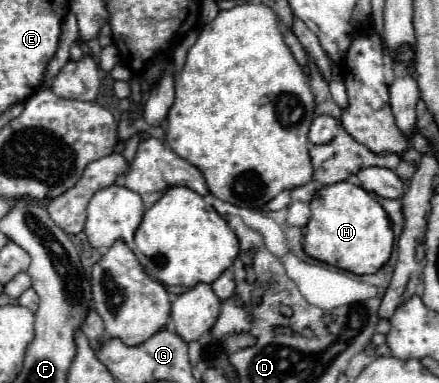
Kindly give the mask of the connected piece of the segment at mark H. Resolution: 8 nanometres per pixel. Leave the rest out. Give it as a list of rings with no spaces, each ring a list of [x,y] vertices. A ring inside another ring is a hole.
[[[353,182],[327,184],[309,202],[311,218],[305,226],[303,250],[315,260],[327,262],[351,274],[375,274],[391,256],[393,230],[383,206],[367,190]]]

